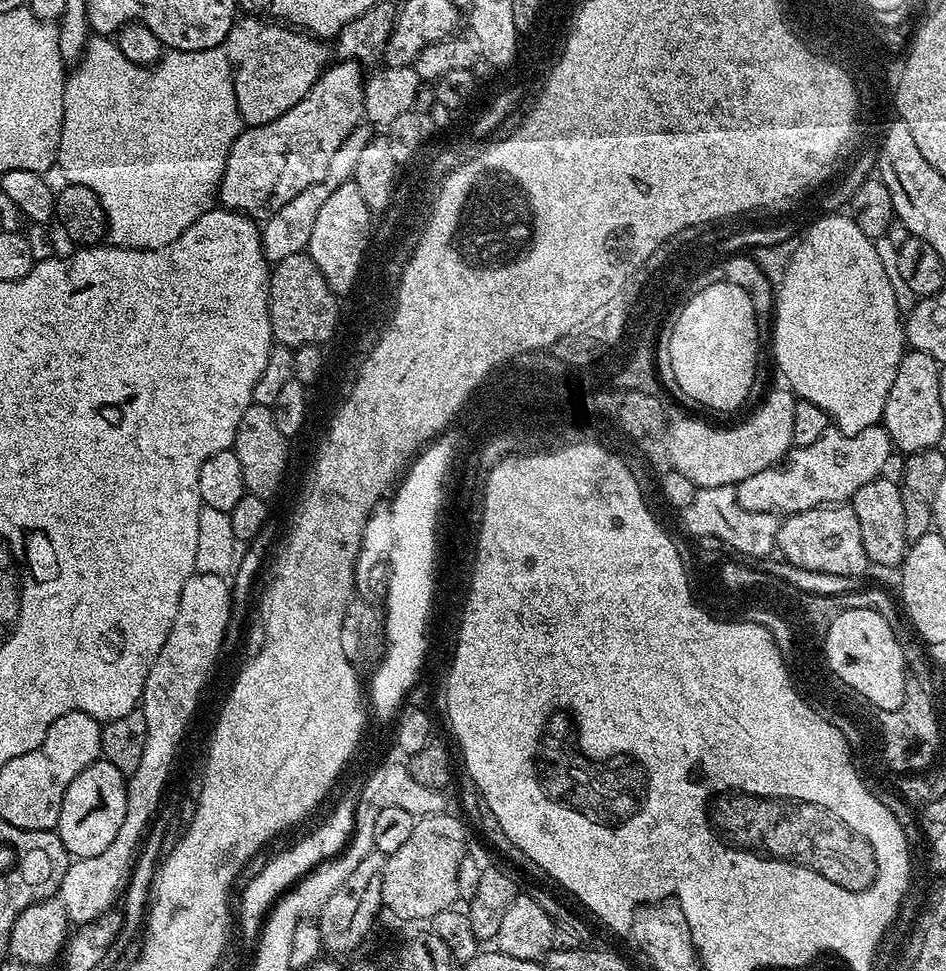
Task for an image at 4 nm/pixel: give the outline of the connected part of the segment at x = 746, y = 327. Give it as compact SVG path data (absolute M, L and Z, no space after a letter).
M730 282L715 283L694 293L681 310L668 336L668 364L677 386L690 399L724 412L747 398L756 380L756 347L762 338L756 329L750 294Z

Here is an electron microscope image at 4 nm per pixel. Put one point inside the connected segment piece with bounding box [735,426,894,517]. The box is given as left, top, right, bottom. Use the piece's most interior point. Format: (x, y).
(829, 472)

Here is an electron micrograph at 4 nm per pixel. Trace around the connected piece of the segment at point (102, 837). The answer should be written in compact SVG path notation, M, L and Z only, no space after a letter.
M104 759L95 760L66 790L66 798L62 802L62 814L58 825L60 841L66 846L69 857L85 860L91 856L102 854L122 827L122 818L126 818L126 802L128 801L128 781L110 762Z

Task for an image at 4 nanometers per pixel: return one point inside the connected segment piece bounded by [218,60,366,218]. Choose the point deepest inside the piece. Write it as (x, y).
(268, 163)

